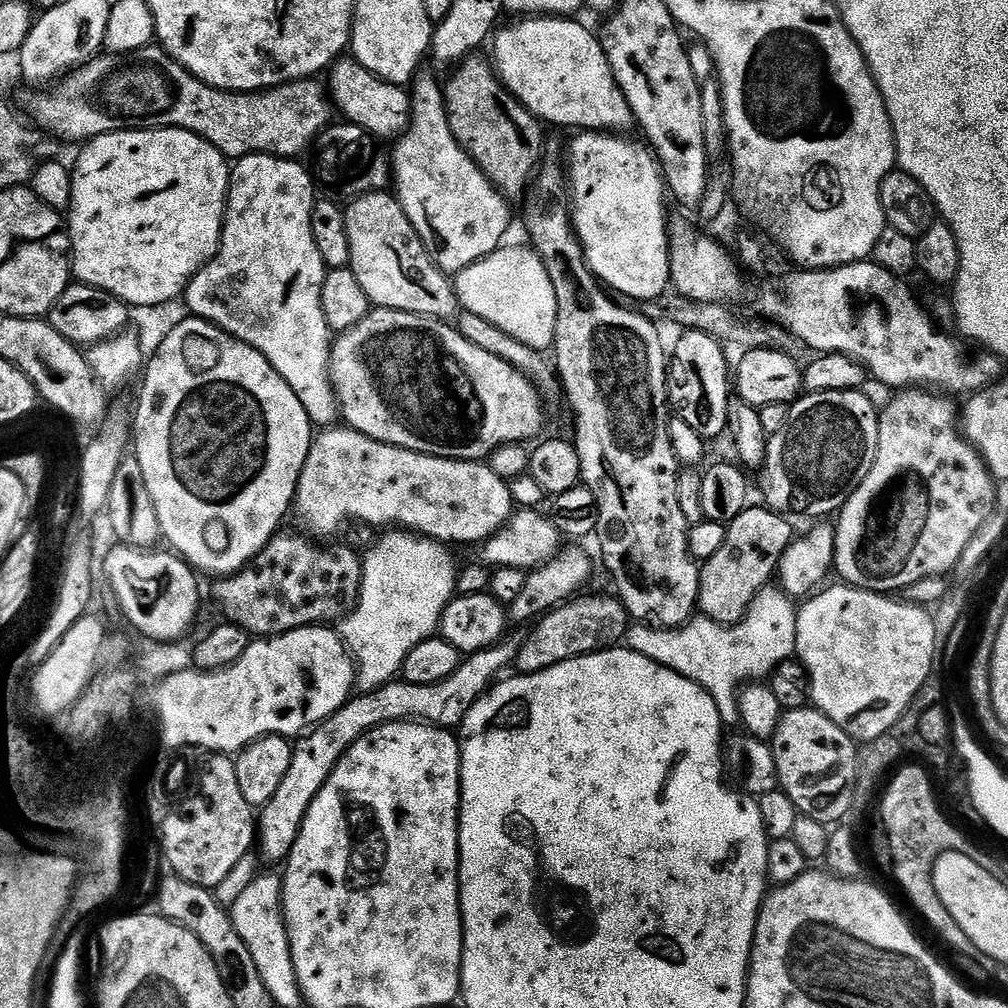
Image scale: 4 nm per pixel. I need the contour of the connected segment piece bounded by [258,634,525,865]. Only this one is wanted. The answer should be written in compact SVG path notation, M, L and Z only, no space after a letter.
M505 635L489 648L461 659L460 666L454 670L454 674L442 678L442 682L412 684L403 678L389 680L372 692L353 695L337 712L330 714L330 718L303 733L295 741L292 761L286 770L286 778L282 778L282 786L278 786L274 798L270 798L270 802L266 802L264 807L259 809L258 852L260 848L261 856L259 859L269 860L272 864L278 863L277 865L287 861L300 833L302 822L306 818L310 802L314 802L318 790L322 790L326 778L334 770L337 762L344 757L344 752L350 750L350 746L370 730L399 720L432 724L435 728L455 729L463 721L465 714L492 687L494 681L501 675L499 672L507 664L509 667L520 653L525 637L510 635Z

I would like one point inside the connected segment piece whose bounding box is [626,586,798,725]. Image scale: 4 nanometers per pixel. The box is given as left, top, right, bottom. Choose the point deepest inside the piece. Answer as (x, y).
(721, 658)

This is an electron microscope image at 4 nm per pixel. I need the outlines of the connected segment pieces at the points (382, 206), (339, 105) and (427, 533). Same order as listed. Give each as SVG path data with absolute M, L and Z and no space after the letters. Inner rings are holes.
M383 190L353 199L345 207L344 222L350 244L349 268L373 307L445 322L459 313L453 283L427 254L395 195Z
M341 58L336 61L327 73L326 92L334 105L349 124L363 128L369 137L381 141L391 141L399 137L409 125L409 93L401 85L390 84L380 80L370 70L366 70L354 58Z
M332 426L315 437L308 451L306 462L300 470L300 477L296 482L296 497L294 499L294 516L296 512L296 520L301 524L303 531L309 537L320 538L316 536L332 536L344 524L344 519L349 516L352 520L361 520L364 524L373 524L379 530L387 529L389 526L395 526L400 530L407 530L413 534L419 534L429 540L443 542L445 545L452 544L476 544L488 540L493 536L503 524L507 524L508 519L514 514L512 508L512 492L508 489L509 481L498 474L494 473L487 463L475 464L472 458L459 458L456 460L448 460L443 454L433 454L431 451L414 451L411 452L406 448L399 448L393 444L383 444L374 438L370 438L366 434L356 432L353 428L347 426Z

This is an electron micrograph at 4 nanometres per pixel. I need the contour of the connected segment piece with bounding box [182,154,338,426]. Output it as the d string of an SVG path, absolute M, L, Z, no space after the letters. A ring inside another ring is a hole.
M259 154L239 157L228 178L228 201L224 203L224 229L220 232L220 245L215 256L192 277L192 281L182 293L182 300L195 319L210 322L215 328L220 328L226 334L230 334L235 340L241 340L246 346L259 350L264 358L270 362L270 366L274 366L274 370L278 370L280 377L298 394L298 398L305 410L308 411L308 417L312 419L313 425L332 426L338 420L336 394L332 391L332 381L328 374L328 358L334 336L328 327L326 316L322 314L320 302L326 269L322 262L322 254L318 254L318 246L314 246L314 234L310 230L310 214L313 203L313 179L309 169L307 167L304 169L300 162L282 156L262 156Z

